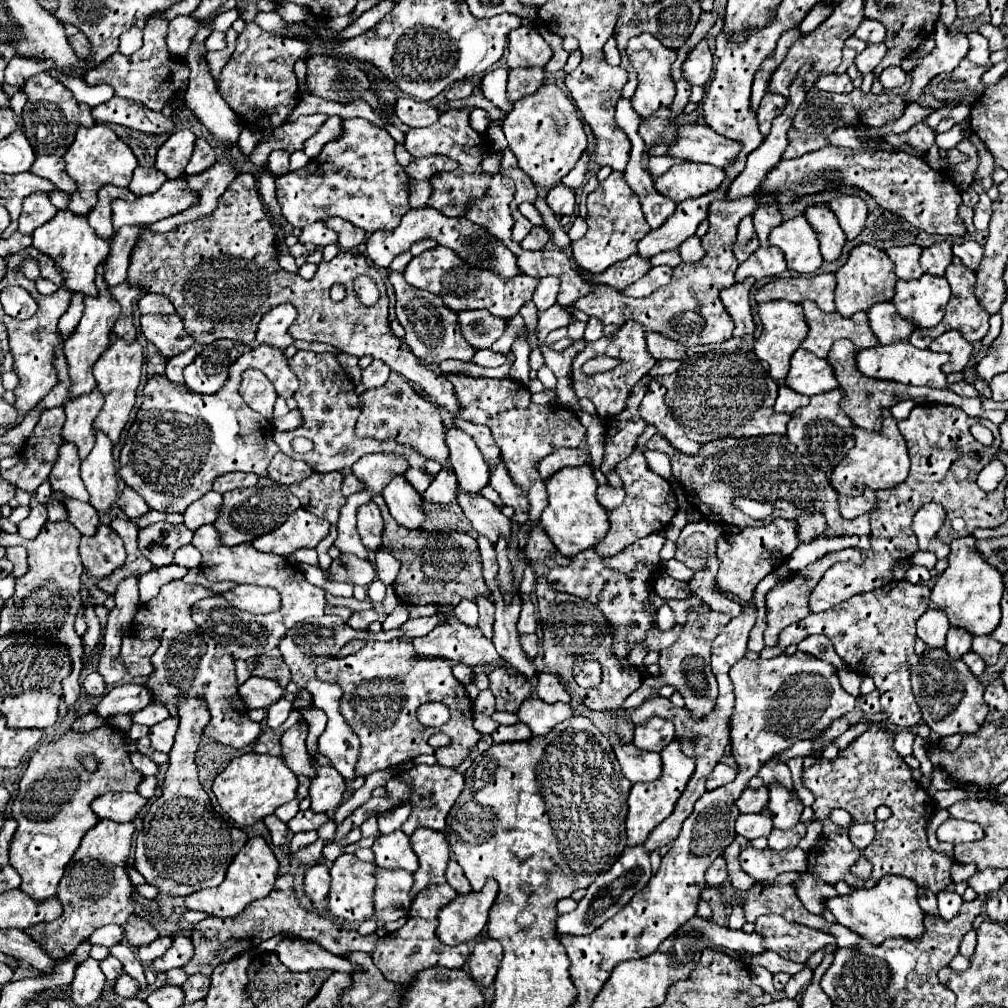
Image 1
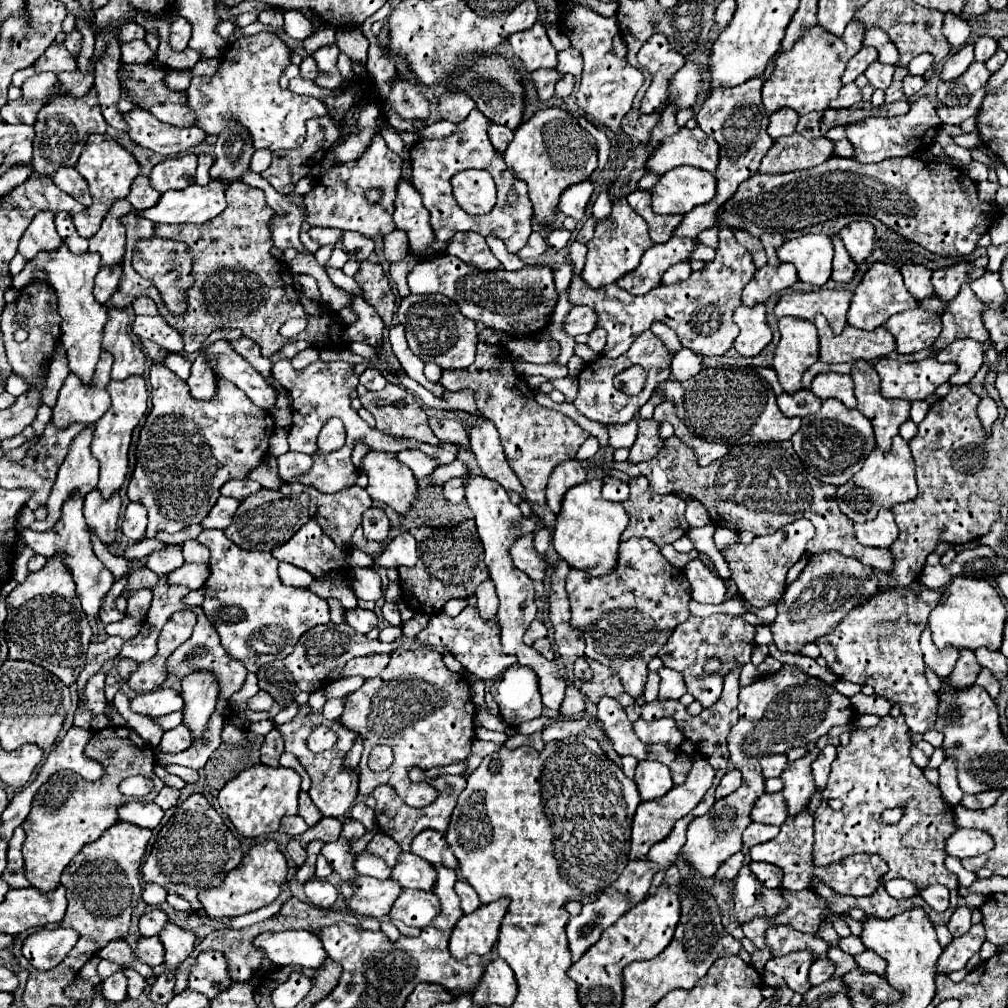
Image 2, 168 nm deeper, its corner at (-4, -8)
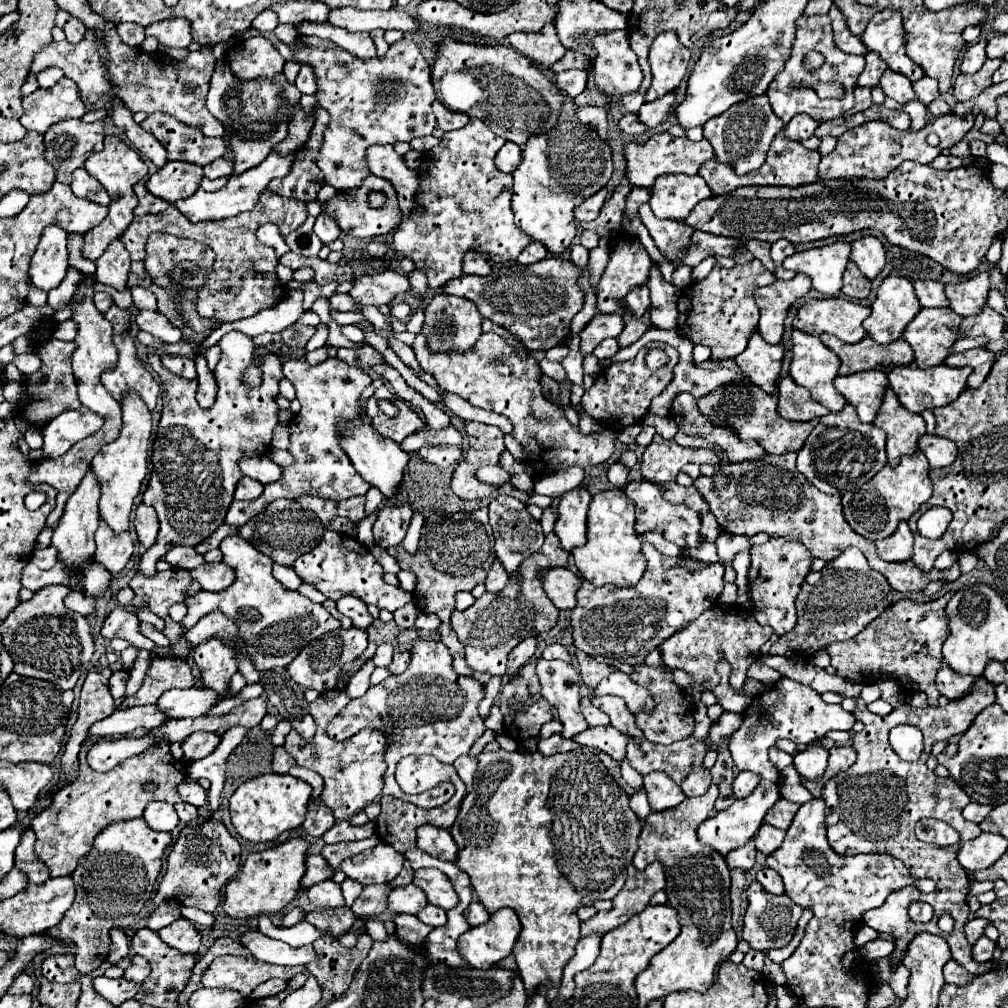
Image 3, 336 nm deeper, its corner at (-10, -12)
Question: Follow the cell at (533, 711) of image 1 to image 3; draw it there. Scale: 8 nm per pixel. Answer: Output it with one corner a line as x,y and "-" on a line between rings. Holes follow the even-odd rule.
613,725
589,727
585,733
579,733
573,741
587,747
595,747
613,757
617,763
621,763
627,753
627,733
615,729

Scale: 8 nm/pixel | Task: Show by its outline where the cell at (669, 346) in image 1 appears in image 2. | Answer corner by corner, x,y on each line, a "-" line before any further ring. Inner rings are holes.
655,323
655,325
651,325
651,331
663,341
663,345
667,347
667,351
671,355
675,355
677,351
681,351
679,339
675,337
675,331
673,329
667,329
667,325
663,325
663,323

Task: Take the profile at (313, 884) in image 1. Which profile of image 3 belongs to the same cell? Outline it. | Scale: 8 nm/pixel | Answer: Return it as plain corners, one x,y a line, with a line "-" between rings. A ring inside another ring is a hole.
323,881
323,883
313,885
307,891
307,895
309,895
309,901
313,903
313,907
319,907
319,909
331,909
331,907
345,905
345,899
341,895
341,887
333,881

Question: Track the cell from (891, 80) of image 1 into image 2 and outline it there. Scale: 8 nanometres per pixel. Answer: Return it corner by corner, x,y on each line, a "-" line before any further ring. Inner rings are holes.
907,75
907,77
903,79
903,93
905,93
905,97
915,95
915,93
917,93
923,85
925,85
925,79
923,79
923,77
913,77
913,75

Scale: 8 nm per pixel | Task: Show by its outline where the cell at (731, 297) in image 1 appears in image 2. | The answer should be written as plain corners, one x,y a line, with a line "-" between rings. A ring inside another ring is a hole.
757,303
753,307
739,305
733,313
733,321
741,329
733,343
741,355
757,355
771,341
771,329
767,327
765,321
763,303

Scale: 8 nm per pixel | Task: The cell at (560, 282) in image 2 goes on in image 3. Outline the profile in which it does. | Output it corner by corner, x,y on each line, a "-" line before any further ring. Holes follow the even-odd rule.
577,243
577,245
573,245
573,247
571,247
569,255
571,255
571,261
573,261
575,265
585,267
585,265
587,265
587,259
589,259
589,249
587,249
587,247
583,247
581,243

